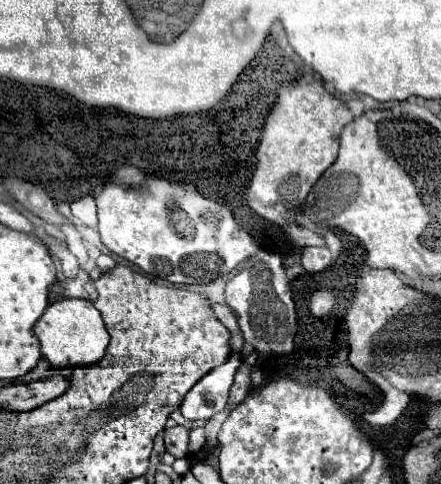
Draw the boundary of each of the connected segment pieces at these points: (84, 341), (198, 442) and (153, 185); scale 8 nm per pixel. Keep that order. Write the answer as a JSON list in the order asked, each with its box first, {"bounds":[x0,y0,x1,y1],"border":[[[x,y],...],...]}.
[{"bounds":[35,299,109,367],"border":[[[61,299],[51,303],[35,325],[35,335],[41,341],[41,353],[53,367],[77,367],[97,363],[109,345],[109,333],[101,313],[89,299]]]},{"bounds":[189,427,205,453],"border":[[[197,427],[191,431],[191,441],[189,441],[189,451],[197,453],[205,445],[205,431],[203,427]]]},{"bounds":[95,177,259,285],"border":[[[149,177],[147,183],[141,187],[109,183],[95,197],[95,201],[97,201],[97,213],[99,213],[97,231],[101,235],[103,245],[111,253],[139,265],[145,273],[175,285],[211,283],[217,277],[227,275],[231,269],[235,269],[247,257],[255,255],[259,249],[257,241],[235,223],[231,211],[225,205],[213,199],[207,199],[197,191],[185,191],[179,185],[171,185],[165,179]]]}]

